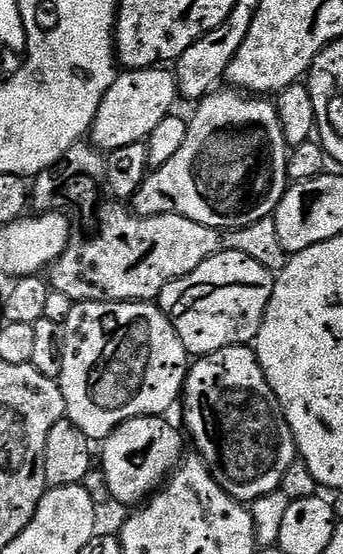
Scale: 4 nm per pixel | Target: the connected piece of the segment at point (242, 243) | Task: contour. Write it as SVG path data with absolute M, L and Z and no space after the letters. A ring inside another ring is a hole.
M112 197L101 199L97 204L89 203L85 207L85 212L81 215L81 224L72 228L69 244L65 252L54 261L47 271L47 282L52 290L65 294L66 297L71 297L71 301L75 303L140 303L142 301L157 301L160 300L163 289L171 281L187 277L187 273L191 273L195 269L199 269L199 265L203 265L203 261L207 261L211 257L215 257L224 251L238 251L247 257L251 257L255 261L259 261L259 265L266 267L268 271L279 273L289 264L291 255L290 252L283 249L283 245L279 241L279 232L275 229L275 221L273 218L267 218L259 221L250 227L238 227L235 231L222 231L215 227L207 225L199 225L195 221L191 221L182 215L139 215L136 211L130 209L124 202L118 201Z

